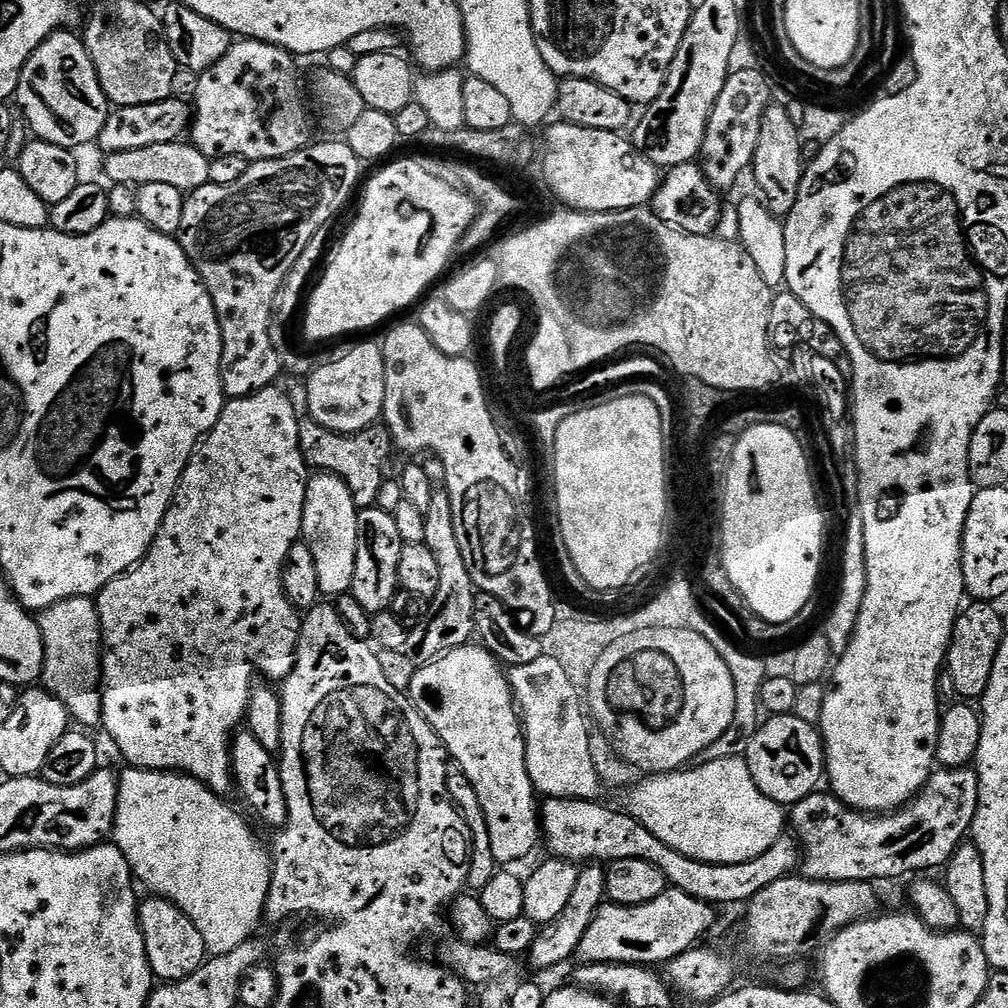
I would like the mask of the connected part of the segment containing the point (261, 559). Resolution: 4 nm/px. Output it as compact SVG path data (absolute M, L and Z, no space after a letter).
M280 386L263 388L252 396L238 396L225 403L218 422L208 431L202 443L188 459L172 505L164 515L162 526L152 543L148 555L122 576L115 576L95 597L96 609L100 612L102 631L102 702L103 731L108 731L116 748L128 759L133 768L149 768L155 772L183 772L208 785L211 792L228 794L233 791L232 741L238 729L245 723L248 698L254 685L252 668L261 668L267 679L282 682L292 672L296 662L296 647L300 642L302 616L284 590L284 569L291 548L301 539L304 527L306 490L310 479L310 465L300 449L300 421L292 400Z

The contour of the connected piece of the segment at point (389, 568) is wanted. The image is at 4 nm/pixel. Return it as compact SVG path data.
M373 506L360 513L362 543L358 550L358 566L350 595L364 607L369 614L382 612L393 607L392 599L401 587L400 563L406 547L398 532L395 515Z

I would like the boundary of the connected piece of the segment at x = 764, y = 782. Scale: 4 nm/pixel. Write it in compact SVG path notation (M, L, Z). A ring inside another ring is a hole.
M800 714L765 719L754 734L754 742L750 742L746 759L758 790L781 806L796 804L817 791L826 776L824 742L817 725L807 724Z

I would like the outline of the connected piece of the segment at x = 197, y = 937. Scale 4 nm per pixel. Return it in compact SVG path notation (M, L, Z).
M149 895L147 899L141 899L138 907L146 958L153 977L160 982L171 982L194 975L209 955L202 934L198 934L198 926L194 926L194 922L190 922L190 918L186 918L186 914L182 914L182 910L170 901L154 895Z

